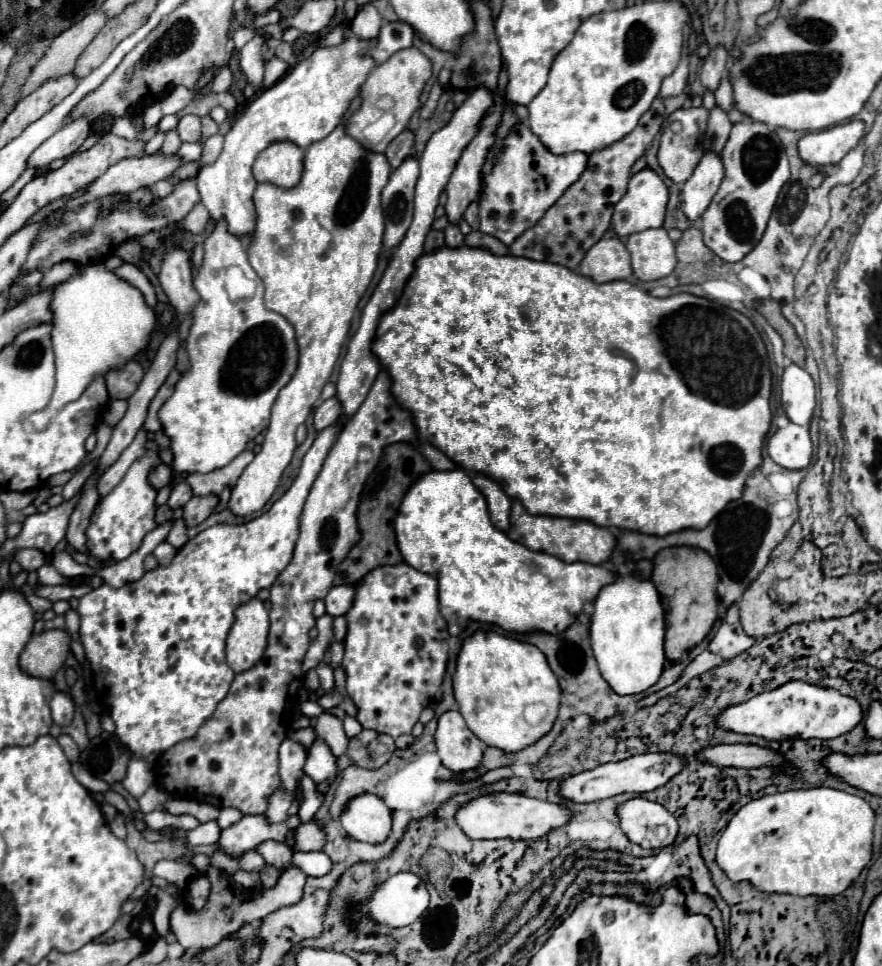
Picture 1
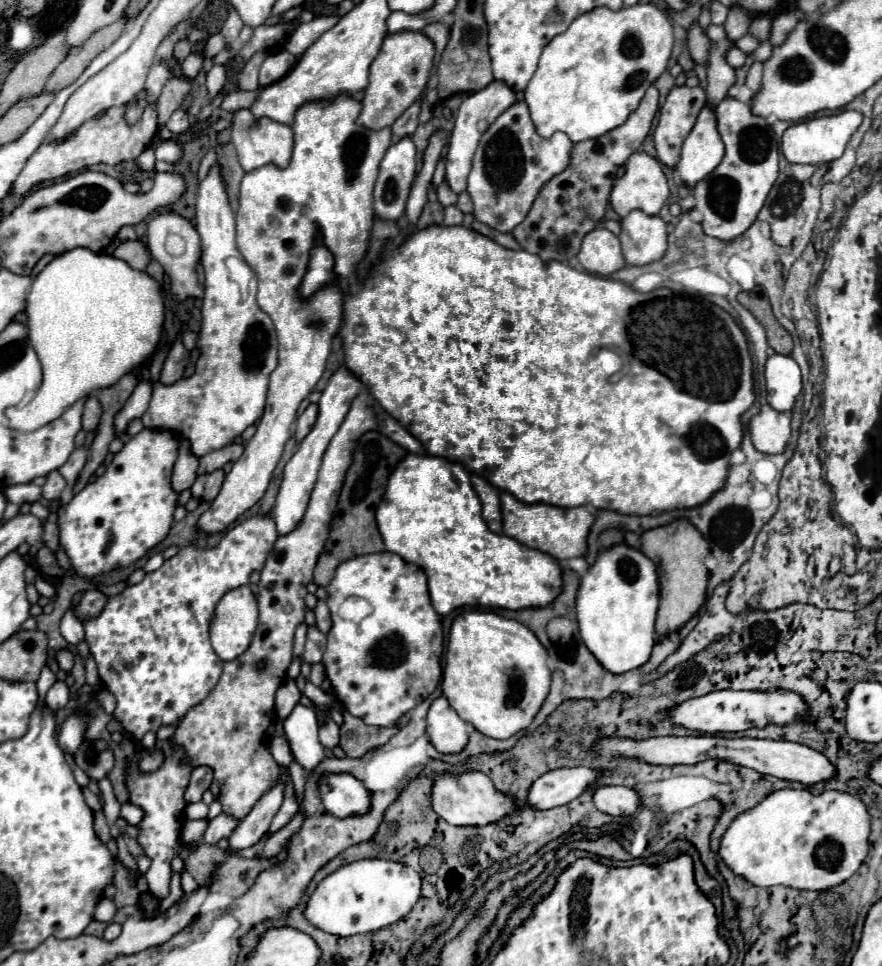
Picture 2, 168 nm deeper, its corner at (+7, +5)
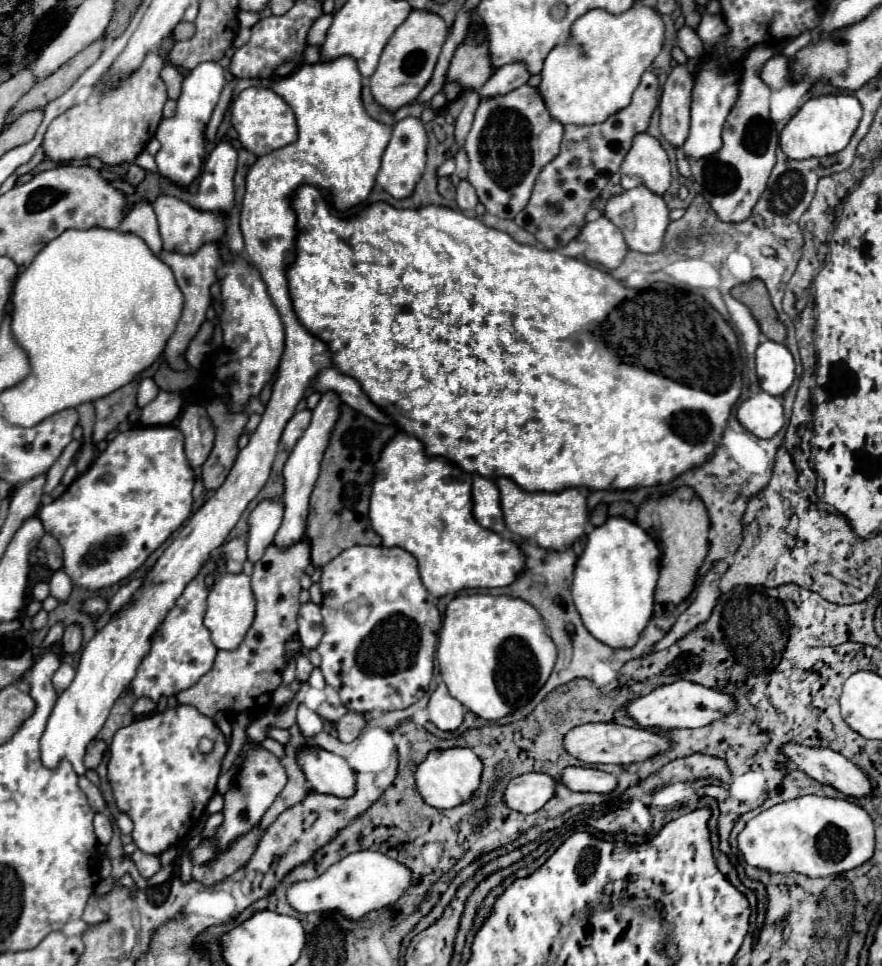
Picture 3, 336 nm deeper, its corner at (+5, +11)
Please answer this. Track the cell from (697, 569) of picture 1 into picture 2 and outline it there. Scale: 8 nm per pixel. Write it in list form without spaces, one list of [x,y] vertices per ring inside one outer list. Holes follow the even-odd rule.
[[[677,520],[665,528],[647,530],[641,536],[641,552],[651,558],[657,566],[659,574],[659,612],[655,632],[659,638],[665,638],[671,632],[683,628],[703,606],[707,596],[707,580],[709,572],[705,568],[705,558],[709,554],[709,544],[693,524],[687,520]]]

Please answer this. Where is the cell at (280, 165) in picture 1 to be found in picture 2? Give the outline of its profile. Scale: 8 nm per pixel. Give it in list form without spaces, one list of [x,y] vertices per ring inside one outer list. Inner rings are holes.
[[[247,108],[239,110],[235,116],[235,122],[231,126],[231,140],[237,148],[239,162],[245,172],[251,172],[255,168],[275,164],[277,168],[285,168],[291,160],[293,152],[293,130],[285,124],[277,124],[273,120],[259,120],[257,126],[253,126],[253,116]]]

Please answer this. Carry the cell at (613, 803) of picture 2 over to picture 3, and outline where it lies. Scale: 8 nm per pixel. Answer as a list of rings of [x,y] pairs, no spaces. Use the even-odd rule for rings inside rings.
[[[567,766],[561,772],[561,784],[575,790],[575,792],[599,792],[607,794],[615,788],[615,776],[601,772],[597,768],[583,768],[583,766]]]

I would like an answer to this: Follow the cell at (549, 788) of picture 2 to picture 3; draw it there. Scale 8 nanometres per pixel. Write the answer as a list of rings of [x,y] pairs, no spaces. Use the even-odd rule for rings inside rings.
[[[523,774],[513,778],[505,792],[503,802],[515,812],[533,814],[555,794],[555,782],[547,774]]]

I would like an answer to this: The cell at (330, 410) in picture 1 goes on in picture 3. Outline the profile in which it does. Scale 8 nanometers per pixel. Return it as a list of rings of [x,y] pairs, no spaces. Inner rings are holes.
[[[303,410],[303,412],[297,412],[285,426],[283,430],[283,436],[281,436],[281,442],[287,446],[287,448],[293,448],[295,442],[303,436],[303,432],[307,430],[311,422],[311,410]]]

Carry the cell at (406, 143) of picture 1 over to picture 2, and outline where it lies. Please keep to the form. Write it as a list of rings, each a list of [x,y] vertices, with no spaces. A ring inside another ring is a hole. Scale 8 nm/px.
[[[419,102],[411,104],[397,120],[395,124],[391,126],[391,132],[393,132],[393,142],[399,142],[401,138],[405,136],[411,136],[417,128],[417,116],[419,116]]]

